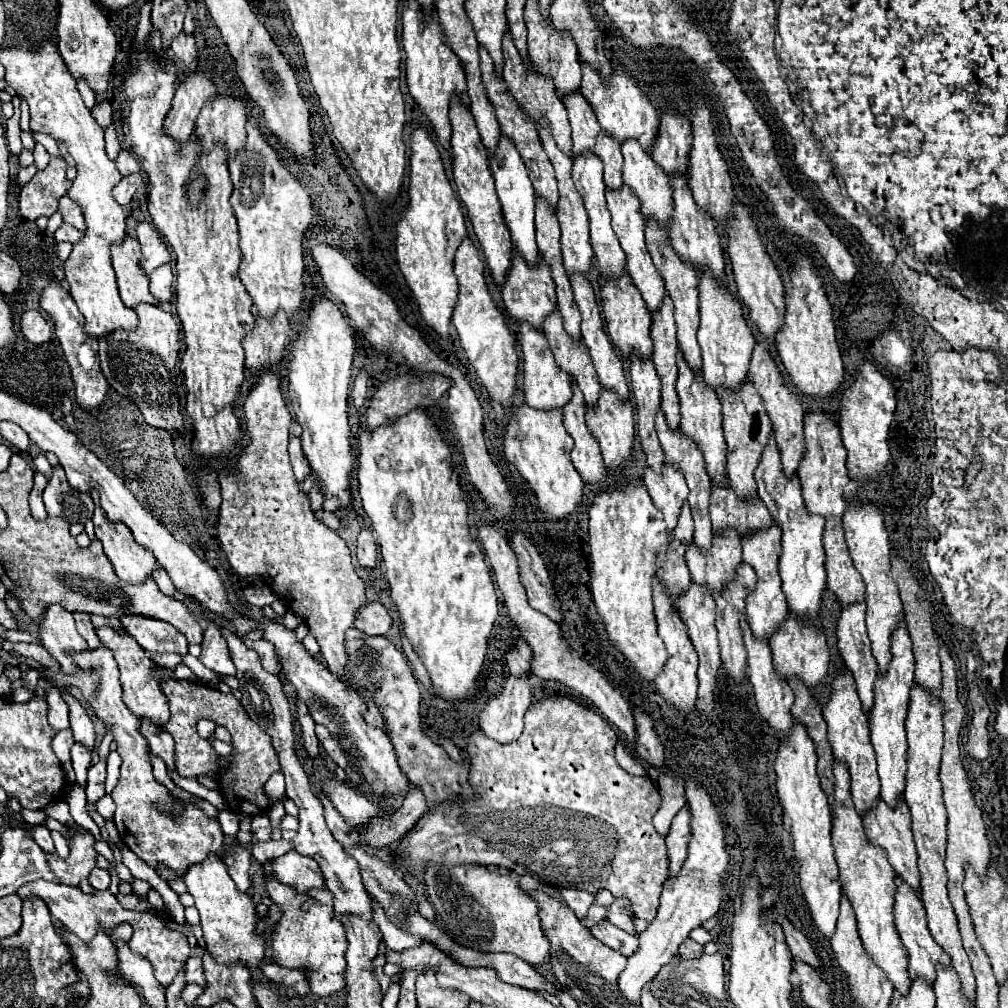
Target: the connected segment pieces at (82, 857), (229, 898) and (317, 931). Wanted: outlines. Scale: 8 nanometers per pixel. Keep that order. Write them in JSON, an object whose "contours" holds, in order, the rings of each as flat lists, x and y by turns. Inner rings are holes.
{"contours":[[[68,827,68,831,74,835,70,841,70,855,66,861,62,861,56,853,48,855,50,867,56,873,56,877,64,885,78,885,82,879,88,879,90,871,96,867,96,851,94,851,94,837,90,833,76,833]],[[210,855,204,863,192,867,188,875,182,879,188,887,188,893,196,901,196,909,200,911,200,923,204,931,204,941,208,953,218,963,244,963,244,967,258,971,264,961,264,931,258,931,260,915,252,903,252,899,236,889,236,883,228,875,228,867,216,855]],[[270,861,264,863,264,877,266,879,266,889,268,895,274,903,282,905,284,913,282,919,274,931,272,937,272,957,276,963,284,967,304,967,308,971,308,981,310,989,318,997,330,997,336,991,344,989,344,975,342,971,346,969,344,963,344,953,346,953,346,931,344,925,334,917,332,909,332,893,324,889,308,889,308,891,298,891,296,887,288,887,272,875,272,865],[314,899,314,905,308,909,302,909,304,901]]]}

